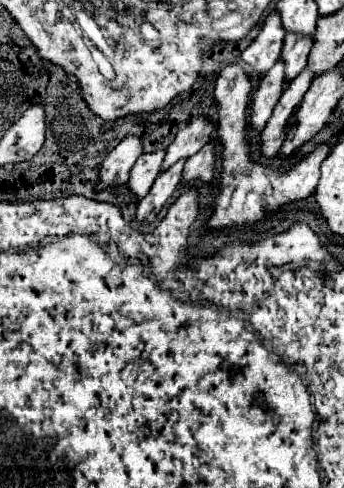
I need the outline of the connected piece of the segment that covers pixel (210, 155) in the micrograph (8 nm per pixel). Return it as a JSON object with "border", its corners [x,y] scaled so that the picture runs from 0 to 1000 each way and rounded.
{"border":[[[605,293],[570,318],[541,326],[529,375],[535,379],[552,379],[564,371],[599,371],[605,375],[622,363],[622,346],[628,346],[622,334],[628,334],[628,297]]]}

